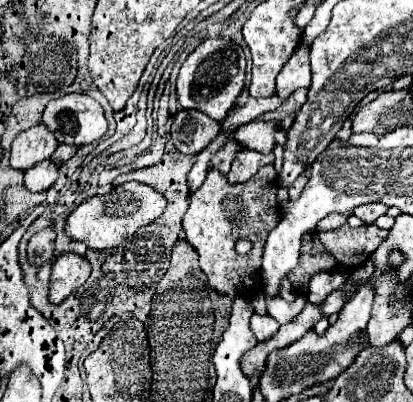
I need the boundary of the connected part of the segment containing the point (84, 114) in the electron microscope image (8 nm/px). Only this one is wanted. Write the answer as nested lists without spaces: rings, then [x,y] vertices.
[[[67,94],[47,104],[43,124],[59,142],[85,146],[107,132],[107,120],[97,100],[87,94]]]

